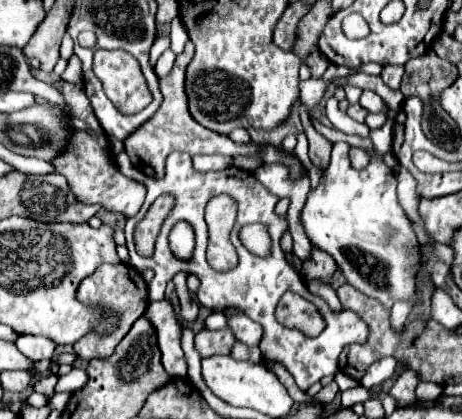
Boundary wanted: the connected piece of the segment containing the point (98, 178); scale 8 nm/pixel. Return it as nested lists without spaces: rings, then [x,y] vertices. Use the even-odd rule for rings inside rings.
[[[77,130],[71,138],[69,152],[55,158],[53,164],[57,166],[57,172],[67,178],[77,200],[81,200],[85,204],[101,204],[103,208],[107,208],[111,212],[121,212],[131,218],[143,206],[147,188],[145,188],[145,184],[123,176],[119,172],[119,168],[111,162],[109,152],[111,152],[111,148],[109,148],[109,142],[103,134],[95,140],[89,134],[85,134],[83,130]]]

